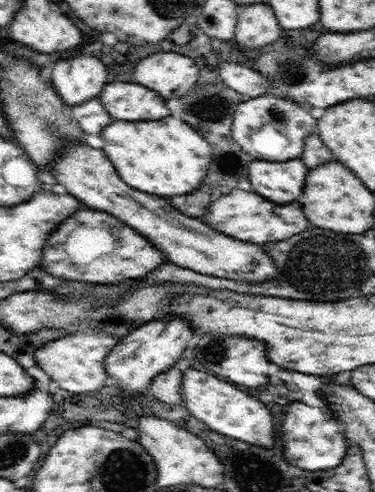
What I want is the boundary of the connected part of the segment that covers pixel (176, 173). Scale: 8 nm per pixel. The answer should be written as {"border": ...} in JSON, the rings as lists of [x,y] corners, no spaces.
{"border":[[[168,115],[148,122],[118,122],[113,120],[101,134],[104,152],[108,154],[118,176],[132,188],[158,194],[182,196],[203,186],[212,154],[210,144],[186,122]]]}

